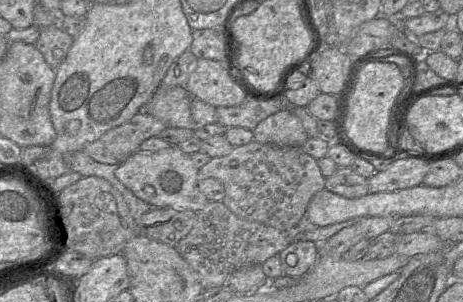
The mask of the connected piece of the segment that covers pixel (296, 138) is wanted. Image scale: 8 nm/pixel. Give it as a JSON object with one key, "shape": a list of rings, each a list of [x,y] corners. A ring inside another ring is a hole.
{"shape":[[[290,107],[260,121],[253,129],[254,140],[281,147],[302,147],[308,135]]]}

